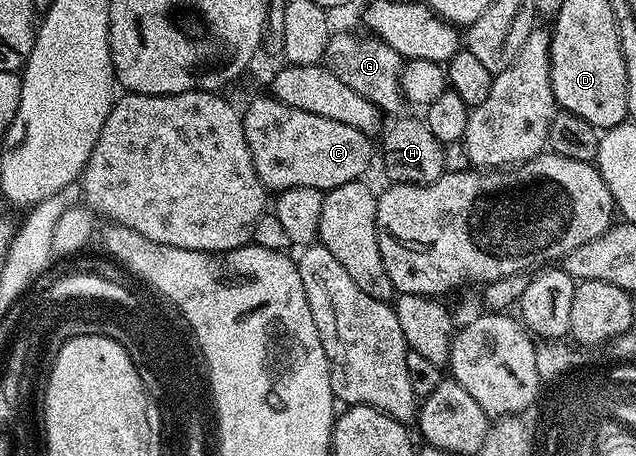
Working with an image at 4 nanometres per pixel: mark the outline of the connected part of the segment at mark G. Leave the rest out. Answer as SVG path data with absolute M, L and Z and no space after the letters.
M331 34L327 45L324 63L330 68L348 89L356 89L360 97L372 101L383 113L398 111L404 106L404 92L402 90L402 72L404 60L396 53L396 49L389 47L384 40L373 34L366 35L338 35Z

